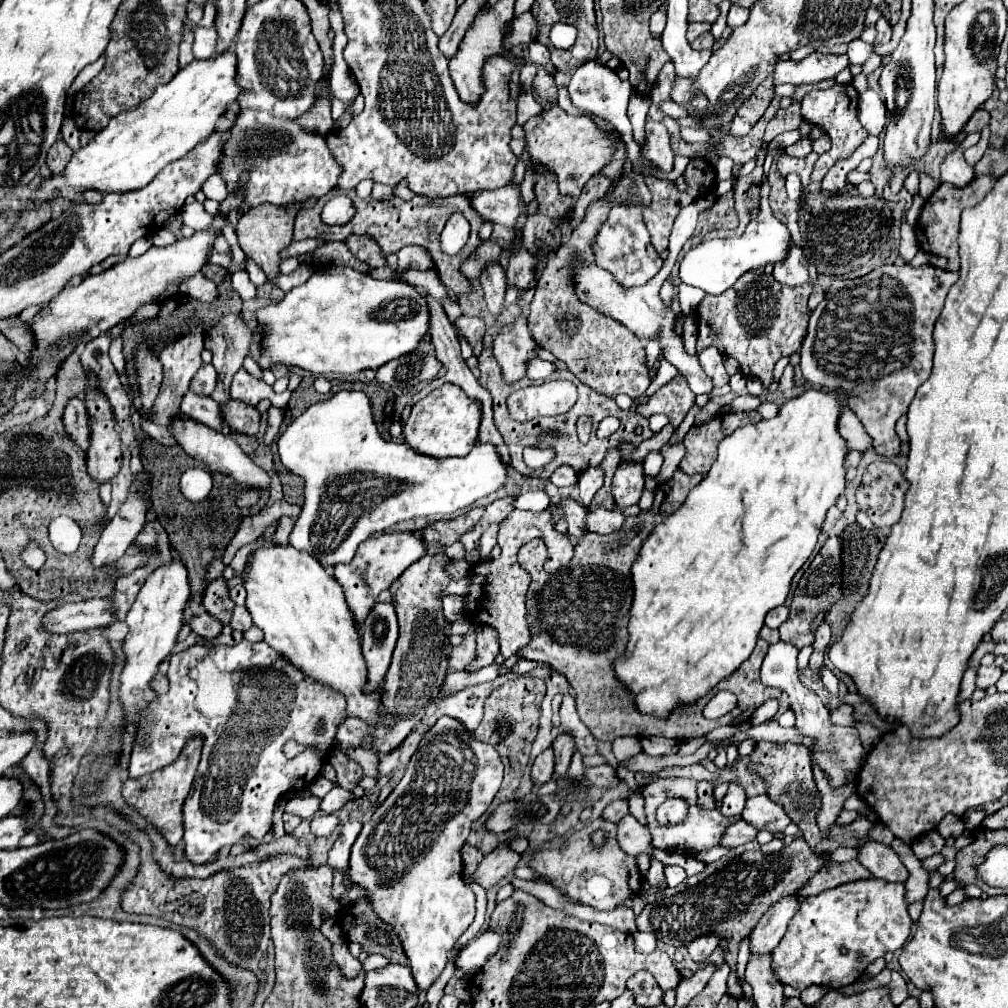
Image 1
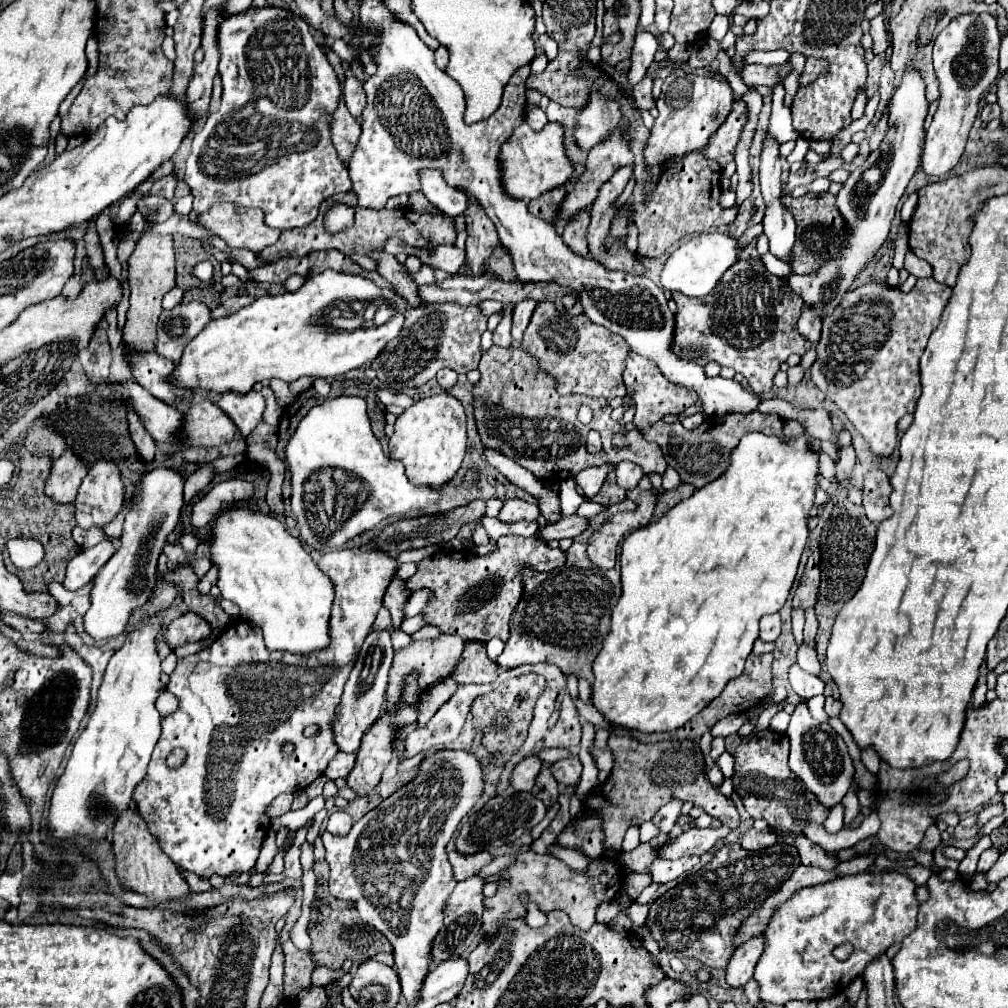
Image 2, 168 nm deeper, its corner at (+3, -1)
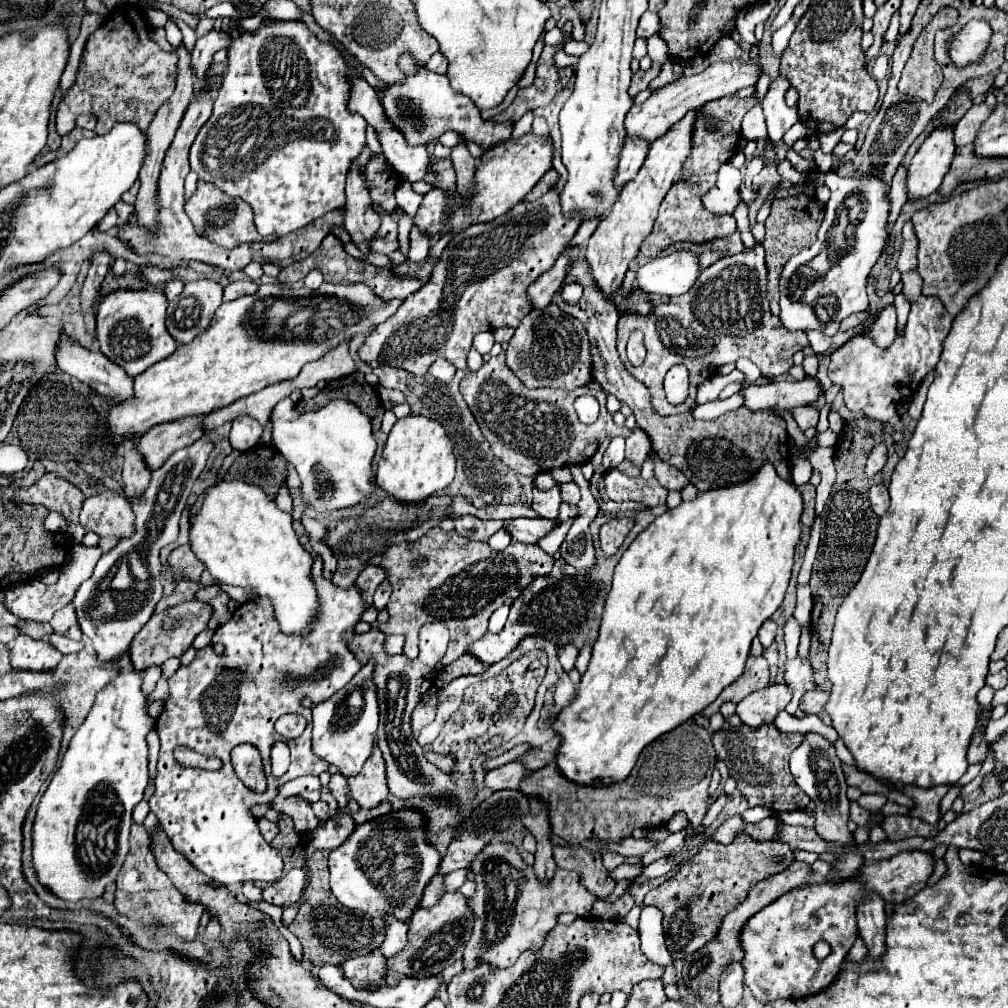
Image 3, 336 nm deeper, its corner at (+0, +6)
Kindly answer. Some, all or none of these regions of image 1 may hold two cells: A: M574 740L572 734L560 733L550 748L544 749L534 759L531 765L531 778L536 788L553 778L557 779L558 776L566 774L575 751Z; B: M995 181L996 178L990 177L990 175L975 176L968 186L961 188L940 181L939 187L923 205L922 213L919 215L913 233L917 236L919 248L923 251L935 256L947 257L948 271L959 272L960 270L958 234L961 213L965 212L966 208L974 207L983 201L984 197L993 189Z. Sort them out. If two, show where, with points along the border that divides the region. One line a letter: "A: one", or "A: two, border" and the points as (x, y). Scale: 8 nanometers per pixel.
A: two, border (551, 745), (554, 752), (553, 777)
B: one

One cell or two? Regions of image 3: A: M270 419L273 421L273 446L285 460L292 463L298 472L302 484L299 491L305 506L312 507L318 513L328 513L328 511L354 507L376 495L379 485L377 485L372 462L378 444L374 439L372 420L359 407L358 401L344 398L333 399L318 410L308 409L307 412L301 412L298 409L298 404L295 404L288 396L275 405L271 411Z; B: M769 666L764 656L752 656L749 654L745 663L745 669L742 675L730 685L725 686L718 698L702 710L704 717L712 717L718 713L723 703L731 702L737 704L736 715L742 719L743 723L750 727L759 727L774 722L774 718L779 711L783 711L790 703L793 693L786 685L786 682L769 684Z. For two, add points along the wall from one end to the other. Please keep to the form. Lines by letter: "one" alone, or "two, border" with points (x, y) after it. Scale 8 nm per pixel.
A: one
B: two, border (768, 683), (766, 686), (753, 690), (736, 703)

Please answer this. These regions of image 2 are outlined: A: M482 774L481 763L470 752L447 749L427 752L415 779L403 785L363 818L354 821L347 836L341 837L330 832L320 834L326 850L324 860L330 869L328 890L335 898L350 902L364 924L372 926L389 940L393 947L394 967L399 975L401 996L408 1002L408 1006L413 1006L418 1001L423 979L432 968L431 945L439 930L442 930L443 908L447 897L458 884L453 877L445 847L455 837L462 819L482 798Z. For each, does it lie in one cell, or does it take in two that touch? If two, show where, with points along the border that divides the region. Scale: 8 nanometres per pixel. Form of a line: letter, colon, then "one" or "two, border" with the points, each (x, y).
A: one

